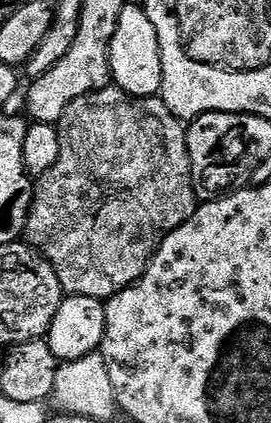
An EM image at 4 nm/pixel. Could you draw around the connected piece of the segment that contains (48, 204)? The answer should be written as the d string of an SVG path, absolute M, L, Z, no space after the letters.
M117 86L76 98L64 110L56 127L60 154L56 154L56 166L37 177L24 240L56 270L66 296L105 301L106 280L114 290L136 283L165 236L184 226L199 206L192 182L186 128L158 96L129 96Z

